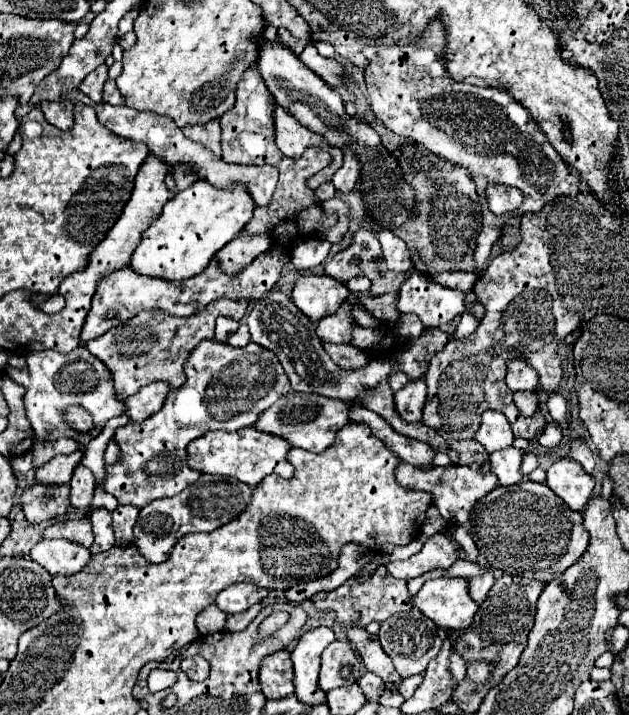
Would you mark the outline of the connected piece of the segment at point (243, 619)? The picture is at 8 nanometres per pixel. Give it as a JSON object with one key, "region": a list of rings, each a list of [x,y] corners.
{"region":[[[255,603],[255,607],[249,607],[245,613],[227,615],[227,625],[225,625],[225,629],[227,629],[227,631],[241,631],[241,629],[245,629],[245,627],[253,621],[253,617],[261,611],[261,607],[263,607],[263,603]]]}

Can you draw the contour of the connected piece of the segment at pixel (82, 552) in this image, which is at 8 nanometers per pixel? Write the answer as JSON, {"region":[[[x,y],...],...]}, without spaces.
{"region":[[[41,539],[31,549],[31,559],[43,565],[51,575],[71,575],[81,571],[89,561],[89,549],[67,539]]]}

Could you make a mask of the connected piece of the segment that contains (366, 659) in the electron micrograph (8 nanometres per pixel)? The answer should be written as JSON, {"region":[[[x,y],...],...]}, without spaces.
{"region":[[[351,627],[351,629],[347,629],[347,639],[355,645],[357,653],[361,655],[361,659],[367,667],[367,671],[379,675],[385,681],[385,687],[395,691],[397,685],[401,683],[401,677],[393,669],[393,663],[391,663],[389,655],[383,651],[383,647],[379,643],[379,637],[371,635],[363,627]]]}

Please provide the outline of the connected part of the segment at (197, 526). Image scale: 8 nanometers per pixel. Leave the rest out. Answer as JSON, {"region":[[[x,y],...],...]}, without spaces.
{"region":[[[203,473],[201,477],[203,477],[201,481],[191,483],[189,487],[185,487],[185,491],[173,497],[155,499],[153,503],[141,509],[139,519],[133,527],[135,547],[149,563],[167,561],[171,549],[183,535],[199,533],[199,531],[205,533],[215,531],[225,523],[237,519],[237,515],[241,515],[251,503],[253,489],[247,487],[245,483],[239,483],[239,479],[231,479],[225,475],[209,475],[209,473]]]}

